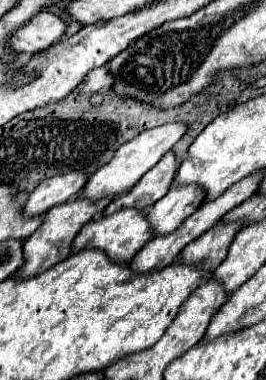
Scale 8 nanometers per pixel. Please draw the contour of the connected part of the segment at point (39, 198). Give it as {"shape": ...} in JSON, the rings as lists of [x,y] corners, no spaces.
{"shape":[[[68,172],[68,174],[58,174],[58,176],[42,180],[36,186],[36,190],[30,194],[26,206],[22,208],[22,214],[26,218],[42,216],[52,206],[60,206],[72,200],[84,188],[86,178],[88,176],[82,172]]]}

